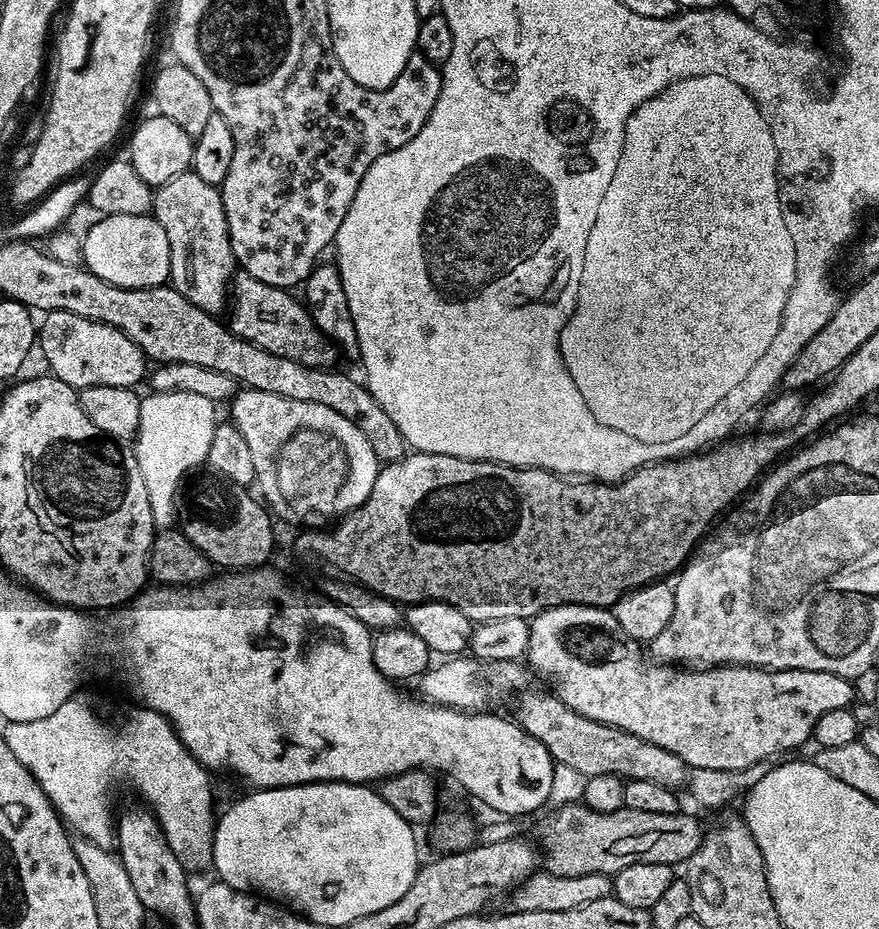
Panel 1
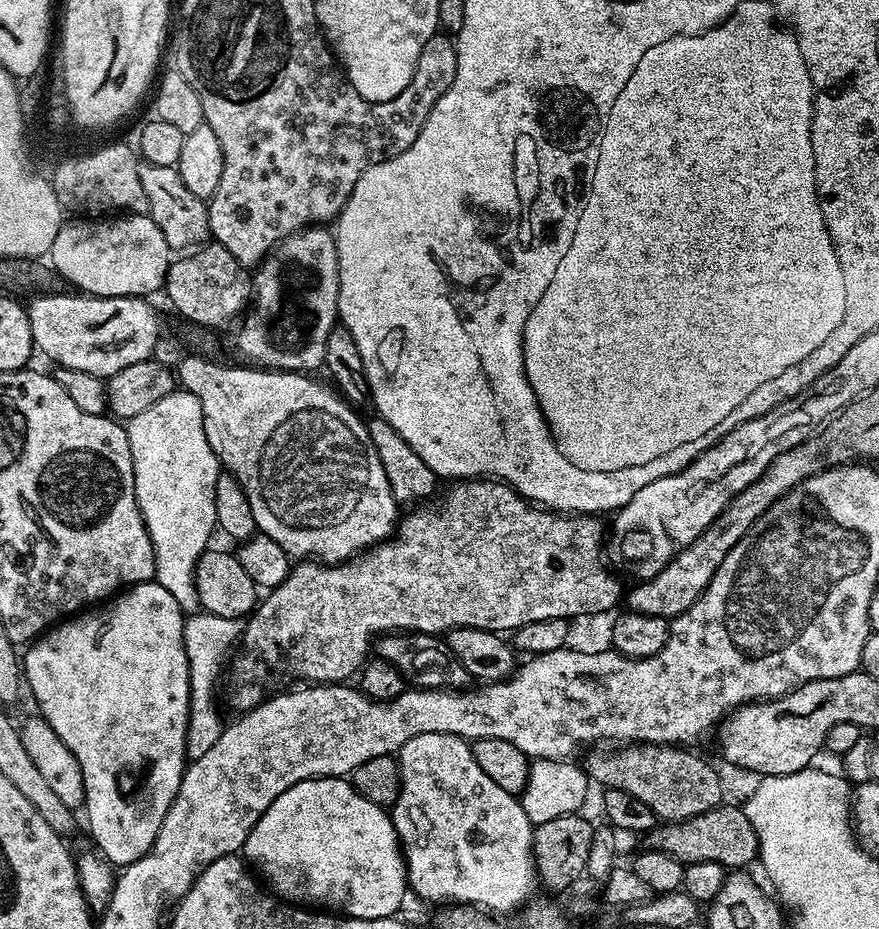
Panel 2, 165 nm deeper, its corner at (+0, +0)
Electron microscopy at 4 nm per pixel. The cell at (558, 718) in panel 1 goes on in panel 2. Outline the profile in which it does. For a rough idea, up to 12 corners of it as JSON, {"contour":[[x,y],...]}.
{"contour":[[629,744],[582,760],[593,785],[634,794],[660,822],[720,807],[695,751]]}

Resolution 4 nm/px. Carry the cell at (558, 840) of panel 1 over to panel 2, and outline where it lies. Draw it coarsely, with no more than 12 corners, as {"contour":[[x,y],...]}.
{"contour":[[723,803],[647,833],[682,865],[744,870],[760,855],[743,807]]}

